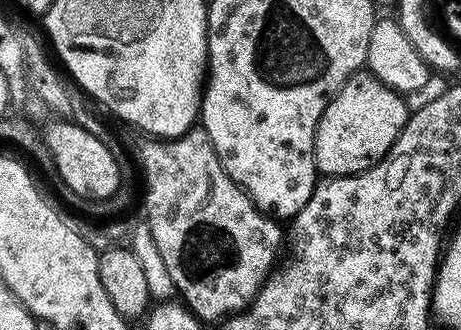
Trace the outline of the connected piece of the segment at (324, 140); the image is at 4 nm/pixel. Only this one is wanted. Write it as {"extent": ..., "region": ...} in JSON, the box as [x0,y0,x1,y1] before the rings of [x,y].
{"extent":[315,71,409,178],"region":[[[370,71],[354,73],[325,107],[315,132],[315,167],[324,178],[348,177],[373,167],[393,147],[405,127],[409,106],[404,94],[390,89]]]}

